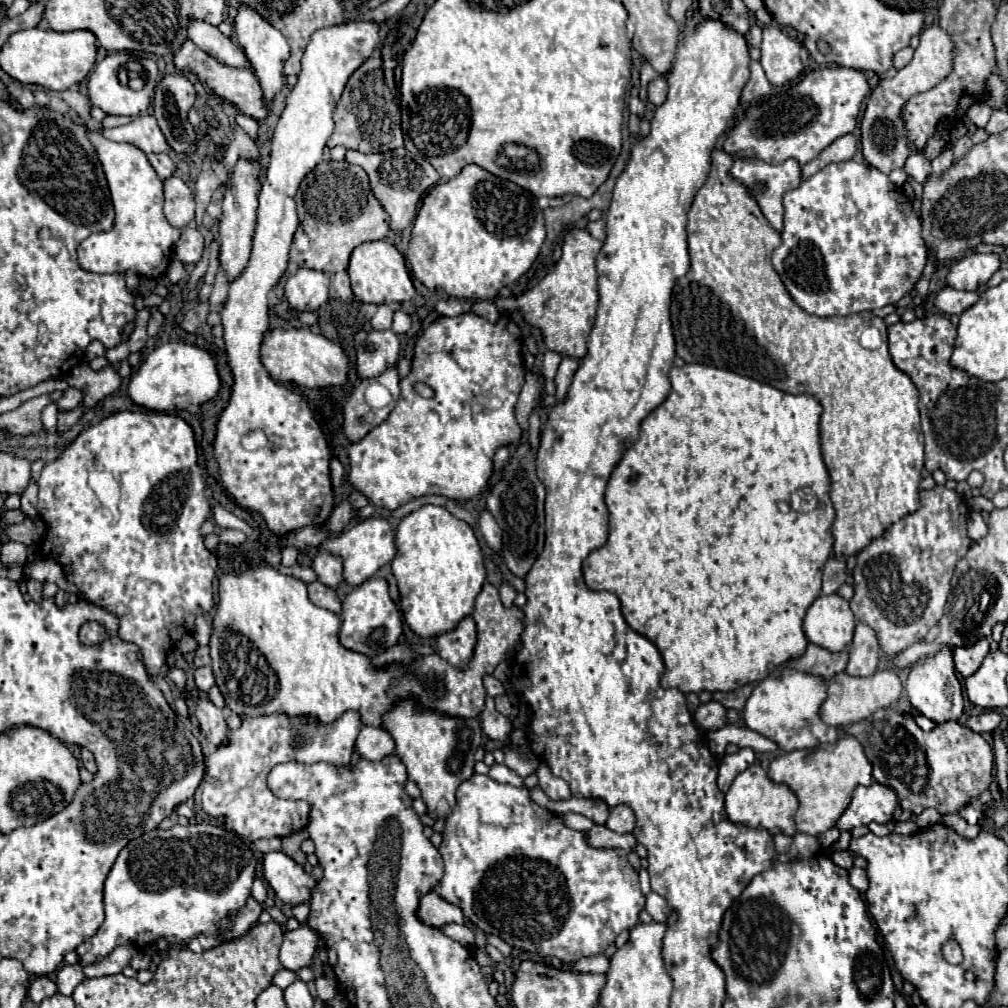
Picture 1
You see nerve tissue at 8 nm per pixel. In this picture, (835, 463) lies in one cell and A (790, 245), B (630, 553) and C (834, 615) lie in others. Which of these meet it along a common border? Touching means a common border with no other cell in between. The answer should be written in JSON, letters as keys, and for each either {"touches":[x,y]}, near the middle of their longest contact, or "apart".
{"A":{"touches":[794,299]},"B":{"touches":[818,427]},"C":"apart"}

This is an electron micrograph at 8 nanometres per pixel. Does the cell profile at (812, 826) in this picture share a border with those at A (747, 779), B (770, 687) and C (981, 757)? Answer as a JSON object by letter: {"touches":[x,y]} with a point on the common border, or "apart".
{"A":{"touches":[791,790]},"B":{"touches":[811,747]},"C":{"touches":[864,753]}}

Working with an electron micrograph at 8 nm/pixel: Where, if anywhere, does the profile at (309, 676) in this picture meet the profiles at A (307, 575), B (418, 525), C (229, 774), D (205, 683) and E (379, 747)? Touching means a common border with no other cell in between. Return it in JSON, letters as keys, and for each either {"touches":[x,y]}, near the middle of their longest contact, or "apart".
{"A":{"touches":[291,575]},"B":{"touches":[476,598]},"C":{"touches":[307,716]},"D":{"touches":[213,675]},"E":{"touches":[372,725]}}

